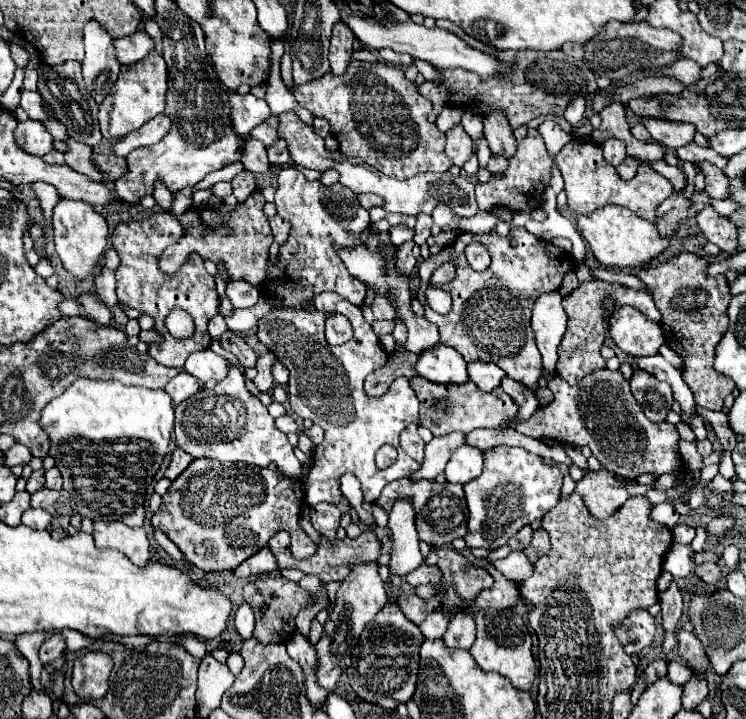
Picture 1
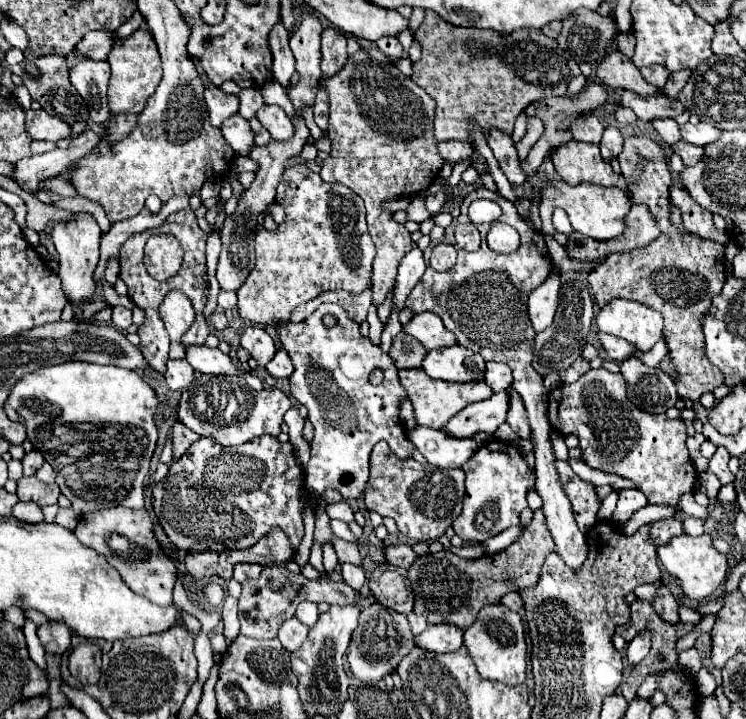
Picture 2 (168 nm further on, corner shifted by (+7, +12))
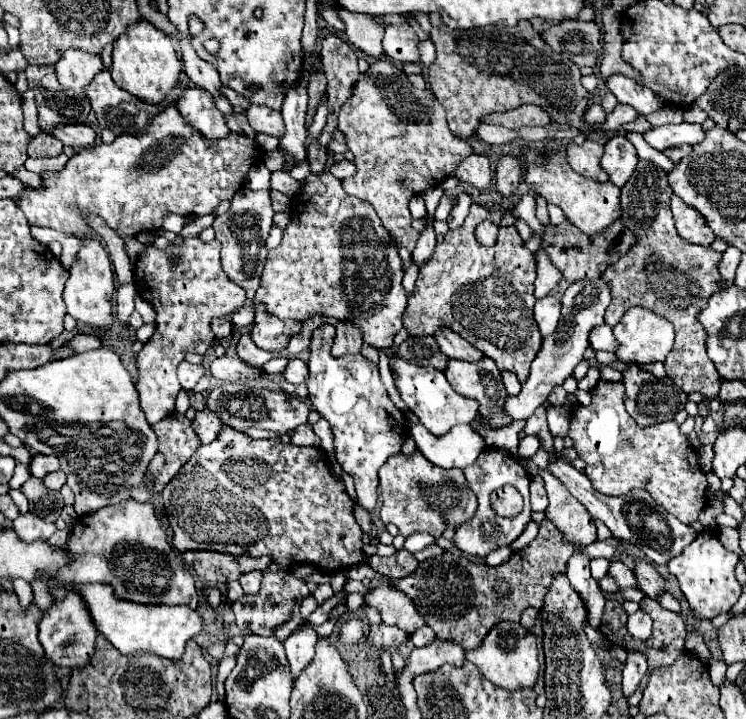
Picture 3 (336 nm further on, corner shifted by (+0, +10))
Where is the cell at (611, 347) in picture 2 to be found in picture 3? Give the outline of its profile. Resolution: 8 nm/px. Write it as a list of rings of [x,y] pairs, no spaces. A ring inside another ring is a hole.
[[[602,324],[602,326],[596,326],[594,330],[590,330],[590,348],[594,352],[600,352],[600,350],[616,352],[618,350],[618,342],[616,342],[616,338],[612,334],[612,328]]]

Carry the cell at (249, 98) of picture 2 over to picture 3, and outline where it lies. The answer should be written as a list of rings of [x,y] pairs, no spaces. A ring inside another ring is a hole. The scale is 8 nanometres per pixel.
[[[222,86],[222,96],[224,96],[234,108],[238,108],[238,110],[246,110],[246,108],[250,106],[250,102],[248,102],[244,96],[236,94],[234,90],[230,90],[230,88],[226,88],[226,86]]]

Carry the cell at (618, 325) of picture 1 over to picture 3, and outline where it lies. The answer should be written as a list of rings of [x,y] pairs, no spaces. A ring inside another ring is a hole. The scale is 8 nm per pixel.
[[[634,306],[630,308],[622,320],[614,326],[614,336],[620,344],[620,348],[616,350],[616,358],[624,364],[652,364],[652,362],[662,362],[668,352],[672,350],[674,344],[674,328],[666,318],[658,318],[658,314],[654,314],[648,308],[640,308]]]

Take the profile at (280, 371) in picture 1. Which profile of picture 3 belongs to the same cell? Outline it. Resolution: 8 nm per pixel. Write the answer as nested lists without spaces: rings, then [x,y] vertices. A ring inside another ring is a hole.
[[[292,358],[284,370],[284,378],[290,382],[290,384],[304,384],[306,378],[308,378],[308,366],[306,362],[298,360],[298,358]]]

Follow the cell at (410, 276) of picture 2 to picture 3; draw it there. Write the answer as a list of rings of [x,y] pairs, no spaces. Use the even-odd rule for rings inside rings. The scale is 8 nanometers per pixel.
[[[426,216],[426,230],[420,234],[418,244],[416,244],[414,252],[412,252],[412,258],[416,260],[418,266],[422,266],[424,260],[428,260],[428,258],[432,256],[432,252],[434,252],[434,246],[436,246],[436,234],[434,234],[432,224],[434,224],[434,216]]]

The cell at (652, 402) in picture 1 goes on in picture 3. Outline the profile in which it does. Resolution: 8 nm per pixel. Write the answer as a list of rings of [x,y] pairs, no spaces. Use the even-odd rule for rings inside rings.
[[[628,366],[622,372],[622,384],[626,386],[626,412],[636,420],[638,426],[652,426],[652,424],[660,424],[660,422],[668,422],[674,420],[674,414],[680,412],[688,400],[688,396],[678,390],[678,386],[674,386],[674,382],[670,382],[670,378],[656,378],[654,374],[642,370],[640,366]]]

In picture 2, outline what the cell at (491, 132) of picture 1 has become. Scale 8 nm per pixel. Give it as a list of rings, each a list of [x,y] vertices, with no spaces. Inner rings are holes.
[[[491,128],[489,136],[487,136],[487,144],[493,150],[501,170],[510,183],[523,184],[527,176],[521,168],[519,168],[519,158],[517,158],[517,150],[515,150],[515,142],[511,140],[511,136],[503,136],[503,132],[499,132],[499,128]]]

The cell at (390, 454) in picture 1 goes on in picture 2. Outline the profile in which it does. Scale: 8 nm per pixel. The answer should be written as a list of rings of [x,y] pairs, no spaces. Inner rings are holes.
[[[375,444],[371,452],[371,476],[363,500],[367,510],[393,518],[401,534],[419,542],[429,542],[443,536],[451,522],[459,516],[465,496],[463,482],[463,470],[439,470],[431,464],[421,466],[413,458],[397,460],[387,444]]]

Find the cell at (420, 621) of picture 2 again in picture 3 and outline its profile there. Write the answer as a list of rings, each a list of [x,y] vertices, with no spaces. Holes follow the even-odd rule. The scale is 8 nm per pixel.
[[[422,626],[422,628],[418,628],[410,638],[412,638],[414,646],[420,648],[420,646],[428,646],[428,644],[432,644],[432,642],[436,640],[436,634],[434,634],[434,630],[432,630],[430,626]]]

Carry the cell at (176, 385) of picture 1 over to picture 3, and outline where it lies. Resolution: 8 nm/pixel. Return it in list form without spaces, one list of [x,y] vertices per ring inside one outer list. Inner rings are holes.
[[[182,362],[180,366],[178,366],[178,380],[180,380],[180,384],[182,384],[182,388],[186,388],[186,390],[192,390],[194,386],[196,386],[196,382],[204,376],[204,366],[196,366],[196,364],[190,364],[190,362]]]

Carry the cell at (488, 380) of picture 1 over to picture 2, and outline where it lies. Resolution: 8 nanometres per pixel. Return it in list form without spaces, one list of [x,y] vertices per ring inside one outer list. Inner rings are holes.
[[[485,362],[487,370],[485,370],[485,382],[495,390],[507,390],[513,382],[511,378],[511,368],[507,368],[507,364],[499,364],[499,362]]]

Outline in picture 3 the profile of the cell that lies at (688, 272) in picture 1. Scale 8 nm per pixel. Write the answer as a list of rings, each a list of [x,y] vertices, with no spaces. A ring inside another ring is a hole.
[[[640,160],[634,176],[626,182],[620,194],[620,222],[634,230],[636,242],[614,266],[602,274],[612,288],[612,304],[606,312],[606,324],[616,326],[624,312],[632,306],[650,308],[658,316],[672,322],[676,342],[664,360],[666,376],[670,376],[670,380],[686,394],[700,392],[706,398],[716,398],[722,376],[706,356],[706,332],[696,316],[698,310],[706,306],[710,294],[720,290],[718,282],[722,282],[722,276],[718,274],[718,262],[722,254],[714,252],[712,248],[690,244],[678,236],[674,218],[670,214],[670,196],[672,190],[666,180],[666,172],[652,162]]]

